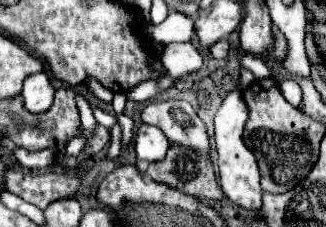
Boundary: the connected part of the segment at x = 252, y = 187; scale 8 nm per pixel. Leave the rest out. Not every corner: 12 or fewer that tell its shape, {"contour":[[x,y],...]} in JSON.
{"contour":[[226,95],[214,117],[224,195],[262,207],[258,163],[242,131],[248,107]]}

